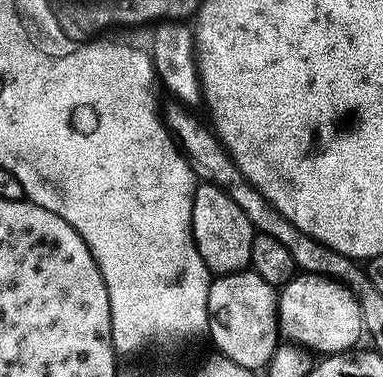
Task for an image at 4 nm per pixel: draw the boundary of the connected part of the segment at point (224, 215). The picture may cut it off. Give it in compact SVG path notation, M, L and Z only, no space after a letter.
M208 184L198 185L193 194L193 239L210 275L238 274L240 270L250 269L254 237L251 220L247 220L243 208L227 192Z

